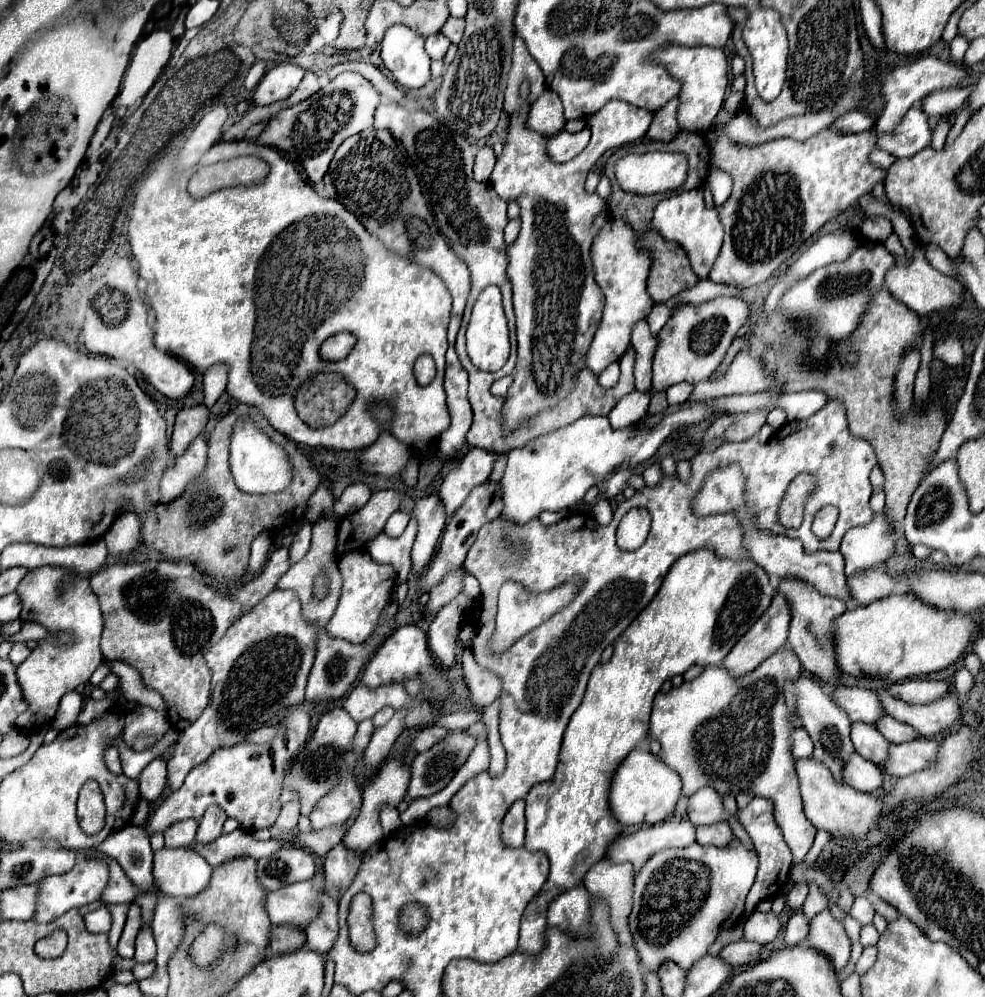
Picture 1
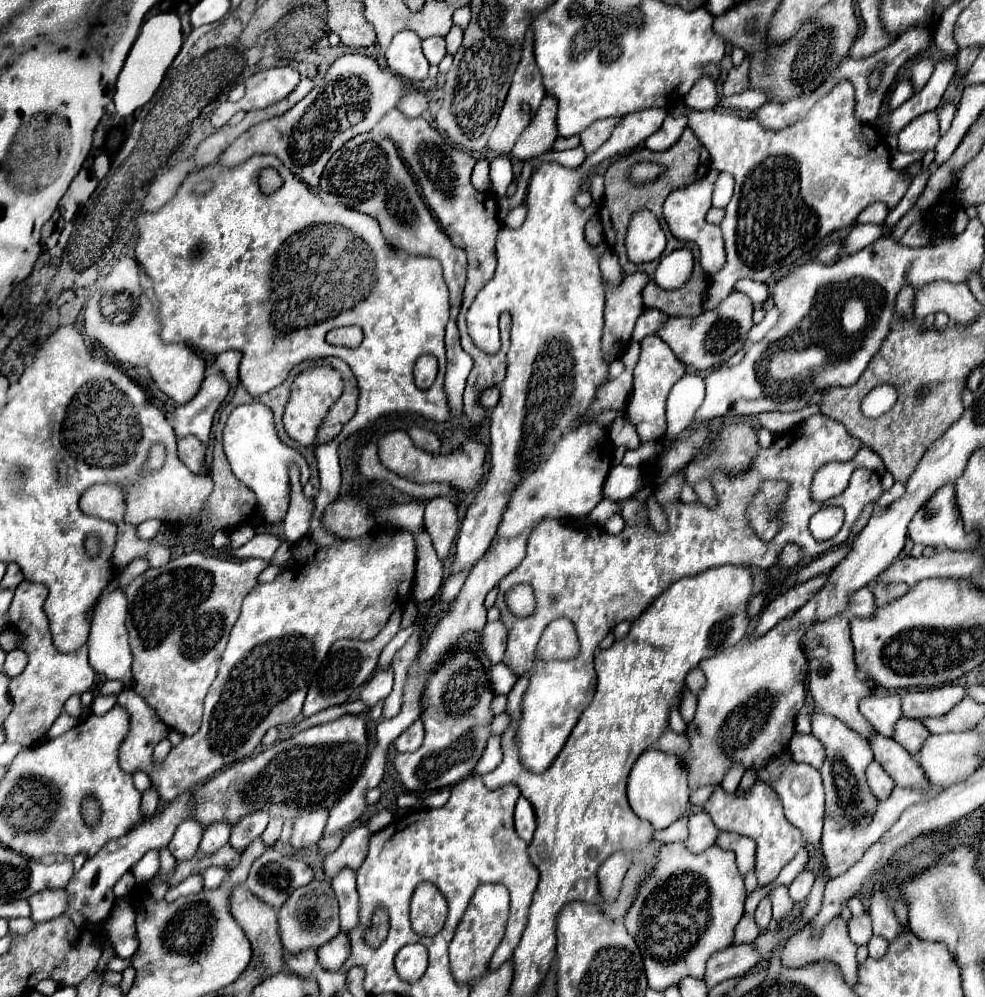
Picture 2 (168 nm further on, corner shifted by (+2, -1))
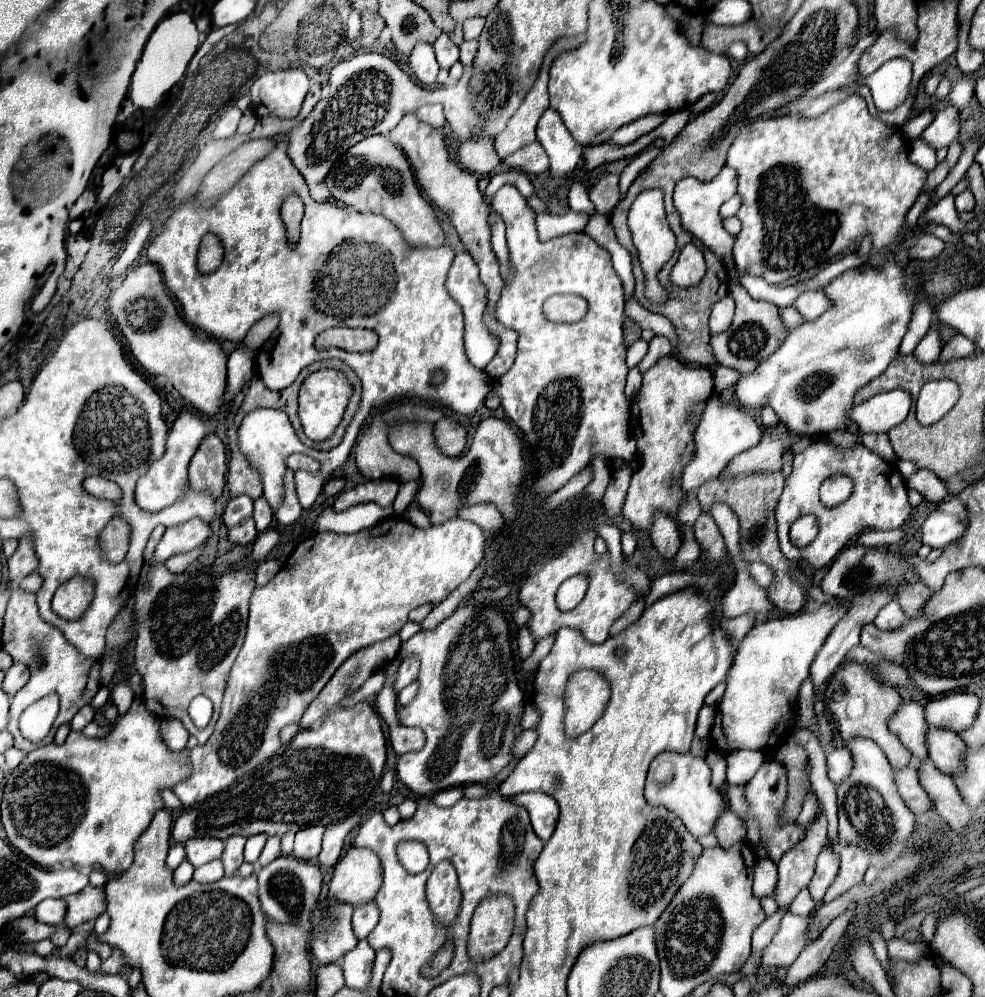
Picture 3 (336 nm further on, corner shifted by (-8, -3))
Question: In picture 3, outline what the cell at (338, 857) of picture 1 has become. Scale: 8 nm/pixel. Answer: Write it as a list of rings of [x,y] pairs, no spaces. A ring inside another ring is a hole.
[[[371,900],[367,904],[359,904],[353,908],[353,932],[355,936],[361,940],[361,938],[367,938],[367,934],[377,926],[377,920],[379,920],[379,910],[377,910],[377,904]]]

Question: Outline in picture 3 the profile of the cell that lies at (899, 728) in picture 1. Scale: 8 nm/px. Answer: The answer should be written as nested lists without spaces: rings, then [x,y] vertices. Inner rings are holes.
[[[929,728],[925,742],[931,762],[945,774],[951,774],[951,768],[959,764],[959,756],[963,756],[963,748],[967,748],[953,730],[943,728]]]

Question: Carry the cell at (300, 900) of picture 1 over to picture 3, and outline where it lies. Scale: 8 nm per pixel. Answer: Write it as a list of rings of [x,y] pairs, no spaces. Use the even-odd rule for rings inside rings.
[[[331,896],[319,900],[311,910],[313,930],[307,948],[319,964],[341,962],[343,954],[355,948],[357,938],[351,930],[351,914],[351,904],[343,904]]]

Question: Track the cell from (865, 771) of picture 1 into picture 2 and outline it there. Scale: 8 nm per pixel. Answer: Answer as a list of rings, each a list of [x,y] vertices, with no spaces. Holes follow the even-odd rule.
[[[875,760],[869,764],[867,768],[867,778],[869,778],[869,788],[873,790],[873,794],[881,800],[881,798],[889,798],[895,782],[893,778],[885,772],[885,768],[881,764],[877,764]]]

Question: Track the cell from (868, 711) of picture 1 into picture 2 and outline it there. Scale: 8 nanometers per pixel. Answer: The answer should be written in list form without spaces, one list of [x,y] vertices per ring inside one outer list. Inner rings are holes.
[[[871,696],[861,700],[859,704],[861,714],[871,722],[871,726],[891,738],[897,720],[903,716],[901,714],[901,696]]]

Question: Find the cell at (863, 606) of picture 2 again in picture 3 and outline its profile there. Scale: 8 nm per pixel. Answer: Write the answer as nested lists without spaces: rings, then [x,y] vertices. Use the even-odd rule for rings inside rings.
[[[891,600],[887,606],[883,606],[875,618],[875,626],[879,630],[895,630],[899,628],[901,624],[905,622],[905,616],[903,616],[903,610],[899,608],[897,600]]]

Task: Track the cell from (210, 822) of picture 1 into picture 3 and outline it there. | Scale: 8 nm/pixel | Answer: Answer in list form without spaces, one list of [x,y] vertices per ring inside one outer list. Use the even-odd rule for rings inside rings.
[[[231,836],[225,840],[225,850],[221,854],[221,862],[225,866],[227,876],[233,876],[237,872],[239,864],[243,864],[243,846],[245,846],[243,836]]]

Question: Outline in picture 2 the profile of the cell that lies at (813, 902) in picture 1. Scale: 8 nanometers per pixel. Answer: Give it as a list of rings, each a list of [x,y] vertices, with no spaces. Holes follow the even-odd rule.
[[[783,752],[775,758],[769,758],[761,770],[757,770],[757,778],[765,784],[769,784],[775,794],[779,796],[785,818],[797,826],[803,832],[805,842],[817,844],[821,840],[821,830],[823,830],[823,818],[825,818],[825,796],[823,796],[823,784],[821,784],[821,774],[813,766],[805,766],[805,762],[793,762],[789,752]]]

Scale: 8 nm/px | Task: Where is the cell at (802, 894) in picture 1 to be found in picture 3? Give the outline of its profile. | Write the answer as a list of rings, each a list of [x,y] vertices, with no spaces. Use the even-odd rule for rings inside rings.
[[[825,846],[825,848],[821,850],[819,858],[817,858],[815,874],[813,874],[813,878],[811,878],[809,886],[807,886],[811,898],[813,898],[817,904],[821,904],[821,900],[823,900],[823,896],[825,896],[825,890],[829,888],[831,880],[835,878],[837,870],[839,870],[839,864],[837,864],[837,862],[839,862],[837,852],[831,850],[829,846]]]

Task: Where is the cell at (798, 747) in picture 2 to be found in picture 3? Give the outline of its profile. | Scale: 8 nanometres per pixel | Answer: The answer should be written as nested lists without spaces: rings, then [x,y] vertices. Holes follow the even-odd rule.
[[[835,746],[825,752],[827,756],[827,774],[833,784],[841,784],[851,772],[851,752],[845,746]]]

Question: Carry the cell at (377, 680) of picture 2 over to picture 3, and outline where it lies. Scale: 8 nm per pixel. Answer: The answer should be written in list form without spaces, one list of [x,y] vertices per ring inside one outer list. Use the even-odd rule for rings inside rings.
[[[403,660],[397,674],[395,674],[395,682],[393,682],[393,690],[399,694],[405,686],[409,686],[411,682],[415,682],[415,676],[417,676],[417,666],[419,662],[417,660]]]

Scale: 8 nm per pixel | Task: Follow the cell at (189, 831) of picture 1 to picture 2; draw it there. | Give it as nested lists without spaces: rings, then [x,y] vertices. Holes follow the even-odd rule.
[[[191,818],[185,820],[181,826],[177,826],[177,830],[167,846],[171,850],[171,854],[177,858],[177,862],[193,858],[193,854],[199,848],[199,842],[201,842],[201,830],[203,830],[203,826]]]

